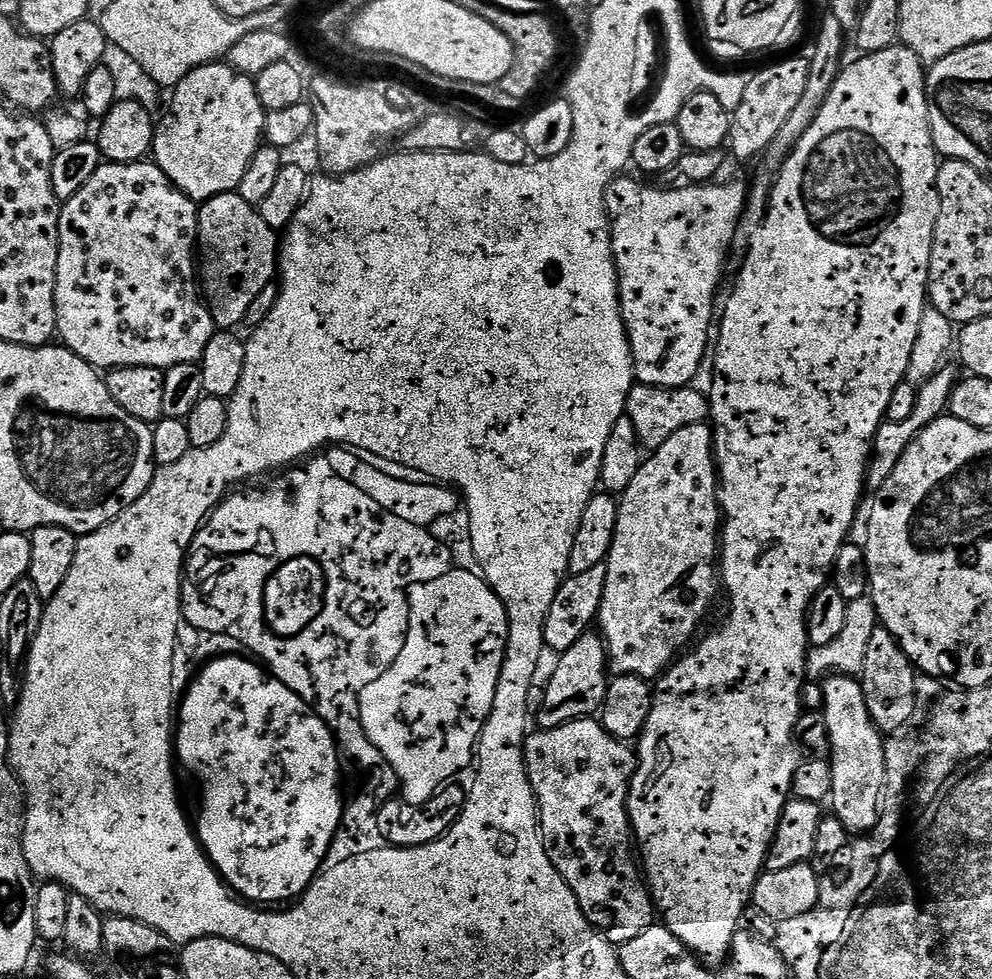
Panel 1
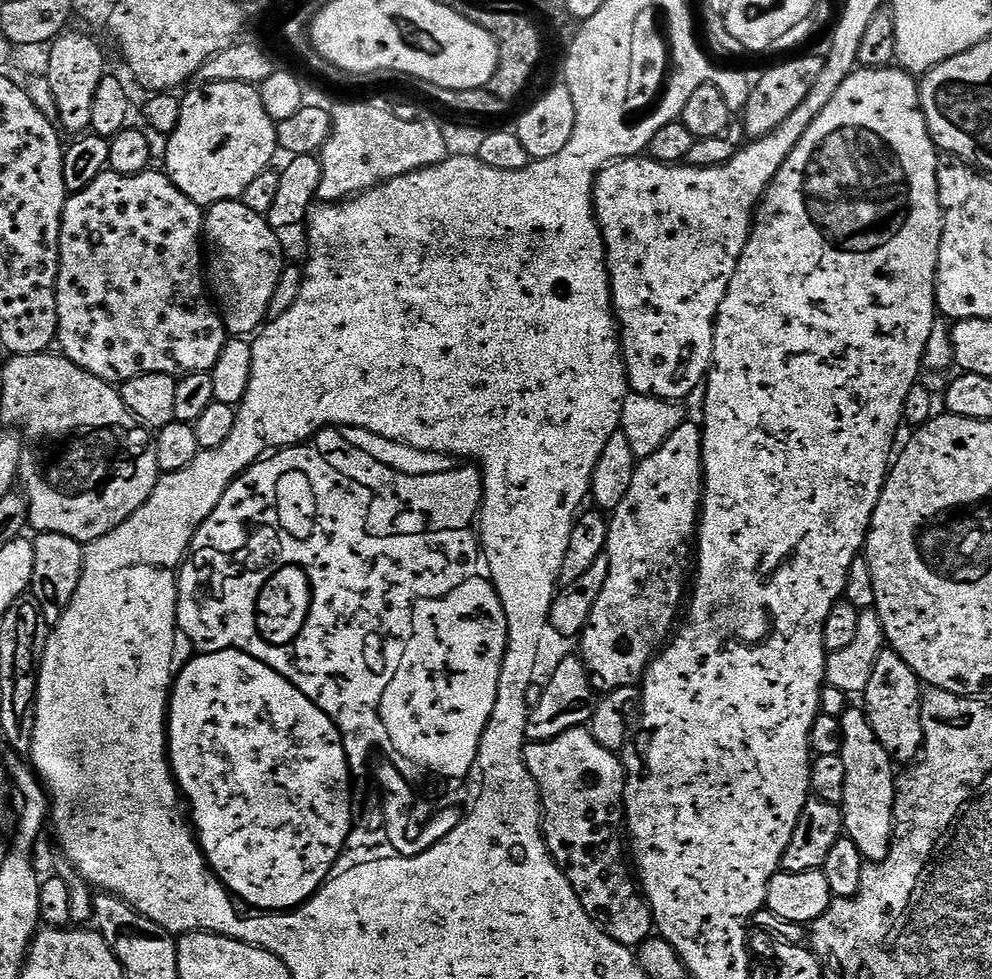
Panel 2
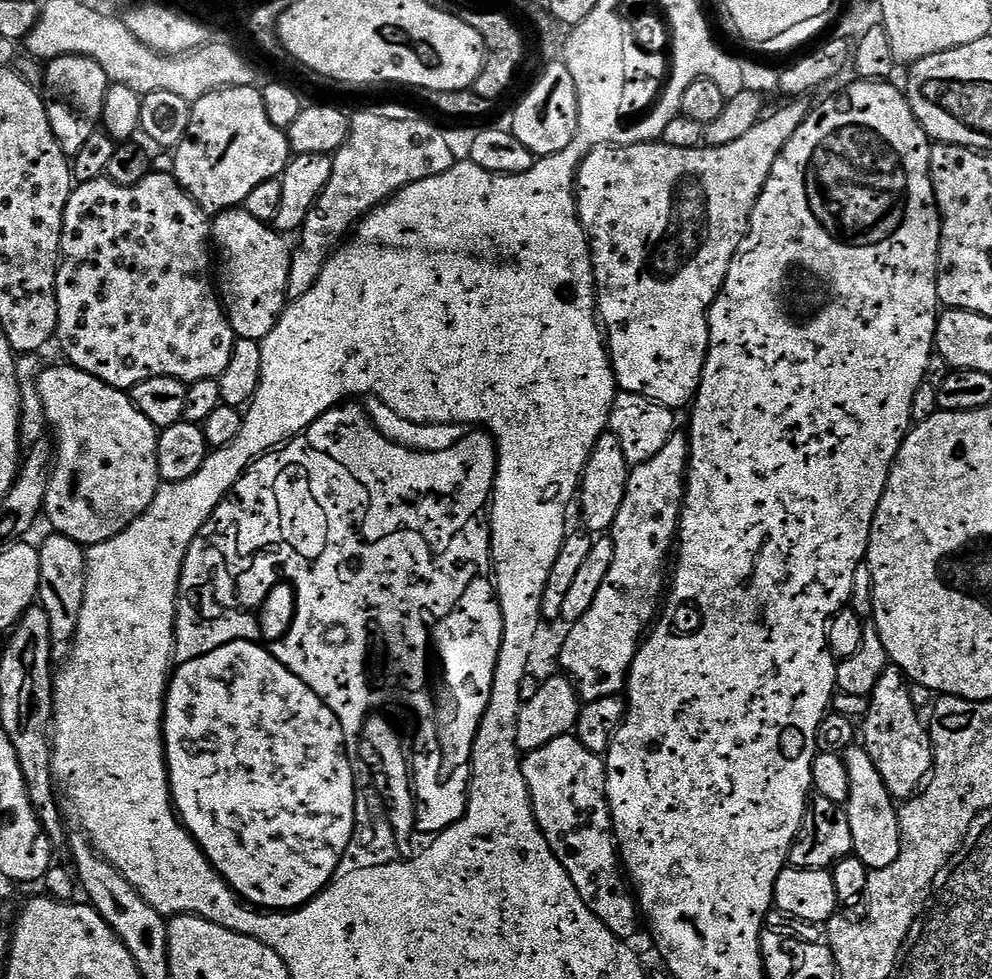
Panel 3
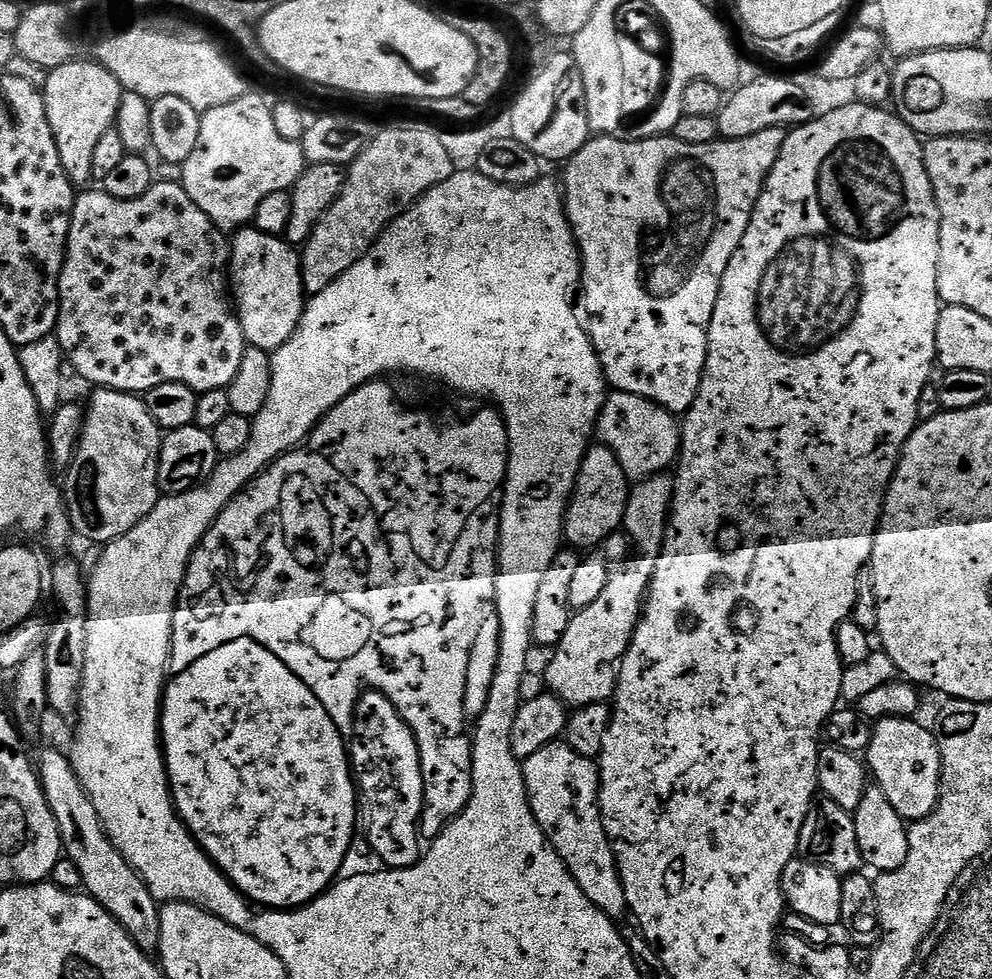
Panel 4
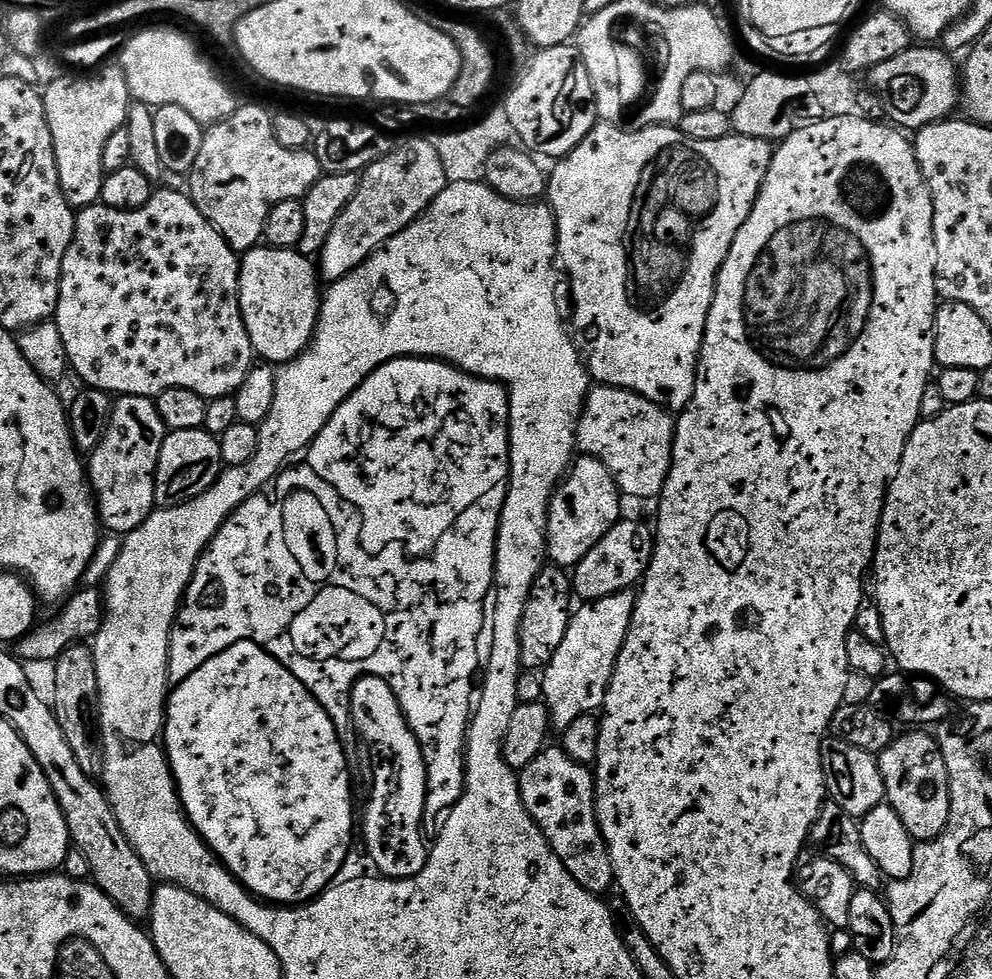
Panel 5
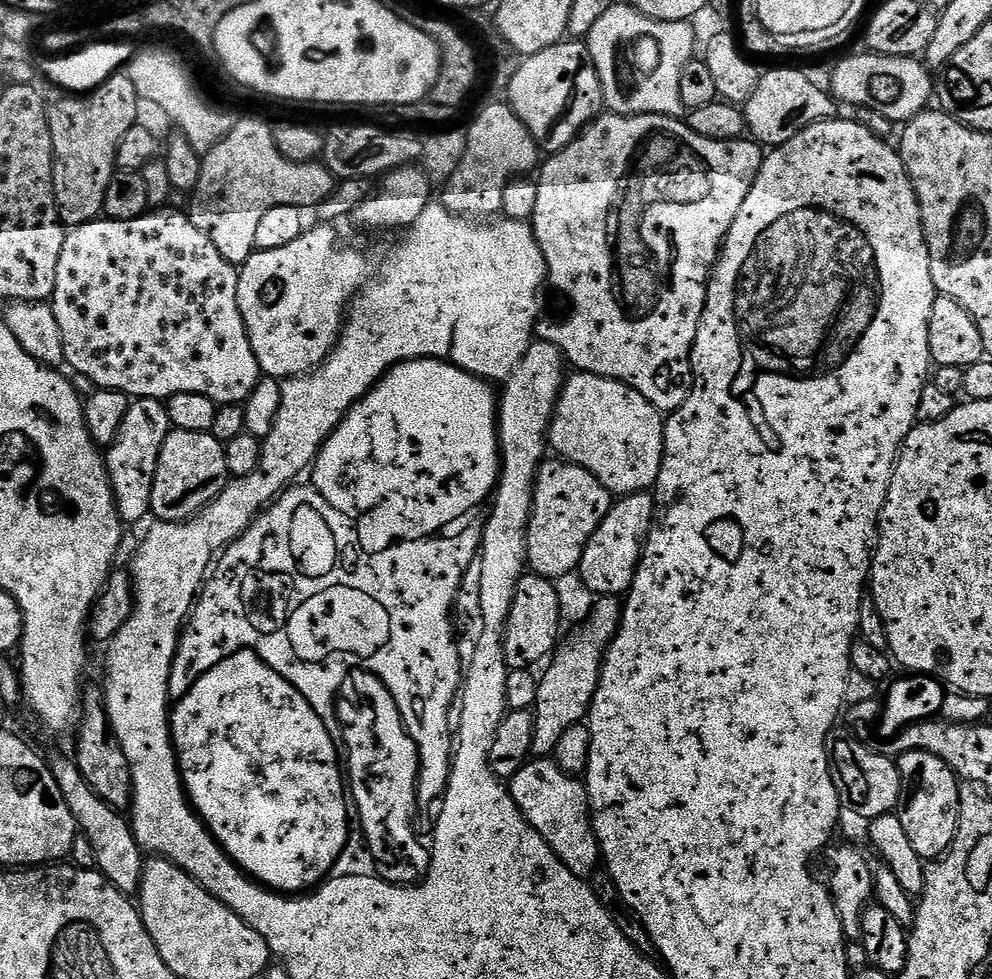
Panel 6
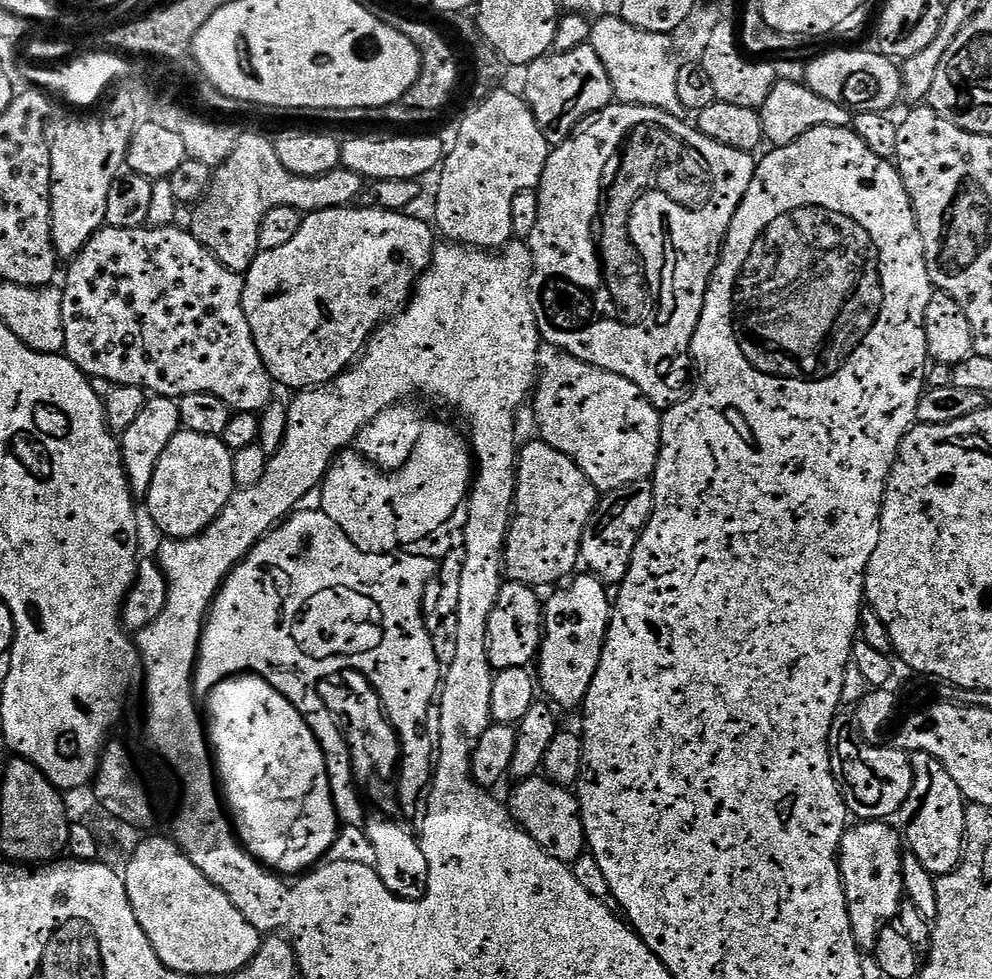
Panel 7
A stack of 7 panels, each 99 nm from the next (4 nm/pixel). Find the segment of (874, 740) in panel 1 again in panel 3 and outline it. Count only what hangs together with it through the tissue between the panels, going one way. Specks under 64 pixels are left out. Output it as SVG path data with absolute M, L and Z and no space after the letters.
M853 746L844 753L844 765L850 774L850 794L846 811L850 818L852 851L869 870L890 866L900 856L900 814L897 801L886 790L878 766L862 746Z

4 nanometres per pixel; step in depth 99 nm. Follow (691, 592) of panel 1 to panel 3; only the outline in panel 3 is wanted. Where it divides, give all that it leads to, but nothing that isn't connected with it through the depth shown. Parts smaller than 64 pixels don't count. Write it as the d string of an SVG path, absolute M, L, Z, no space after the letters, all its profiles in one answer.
M672 435L666 446L662 446L662 450L654 454L654 458L635 465L629 471L626 498L622 498L622 510L618 510L618 518L614 518L610 529L614 562L610 562L610 570L606 578L602 578L598 594L594 594L594 606L590 606L590 610L586 610L586 614L582 614L582 618L578 618L578 622L567 629L568 637L560 648L559 671L576 685L576 693L580 695L581 701L620 696L625 691L628 672L632 669L642 637L661 611L662 593L666 588L664 567L667 564L669 567L670 557L678 540L680 509L684 507L684 485L688 470L690 440L687 435L680 435Z

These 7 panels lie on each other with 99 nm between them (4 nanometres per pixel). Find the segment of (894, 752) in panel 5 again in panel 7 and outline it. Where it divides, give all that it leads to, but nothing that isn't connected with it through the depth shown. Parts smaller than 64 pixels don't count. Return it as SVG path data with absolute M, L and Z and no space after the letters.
M913 752L911 758L912 789L902 809L908 829L903 829L902 836L907 851L922 862L933 878L939 878L955 870L964 857L966 801L958 790L958 782L946 774L946 766L942 766L938 758L924 752Z

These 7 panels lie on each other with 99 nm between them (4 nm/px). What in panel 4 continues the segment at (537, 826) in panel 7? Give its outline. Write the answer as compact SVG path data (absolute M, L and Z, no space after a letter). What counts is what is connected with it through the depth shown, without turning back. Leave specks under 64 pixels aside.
M556 741L532 754L523 761L522 767L528 791L528 804L532 807L534 818L552 843L552 849L560 855L562 862L568 867L568 873L572 875L574 882L578 882L582 894L586 894L586 898L590 898L590 902L608 916L619 918L620 915L625 915L628 912L626 894L620 881L620 872L616 869L616 855L612 852L612 843L601 818L600 774L597 763L578 754L568 744Z

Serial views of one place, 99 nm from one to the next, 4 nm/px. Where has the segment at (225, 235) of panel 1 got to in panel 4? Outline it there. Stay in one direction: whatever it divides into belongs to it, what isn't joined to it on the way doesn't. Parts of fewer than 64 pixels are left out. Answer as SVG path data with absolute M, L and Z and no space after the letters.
M255 226L239 229L230 240L230 292L234 297L236 317L240 319L245 341L269 354L275 352L294 334L304 313L306 293L302 286L299 251L279 236L262 234Z

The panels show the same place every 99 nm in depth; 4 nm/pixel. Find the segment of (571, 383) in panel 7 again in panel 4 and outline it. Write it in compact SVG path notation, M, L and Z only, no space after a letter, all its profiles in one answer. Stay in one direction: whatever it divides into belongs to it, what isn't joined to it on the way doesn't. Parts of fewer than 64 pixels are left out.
M612 390L605 395L594 432L599 443L605 444L614 454L618 466L622 466L629 481L639 482L667 473L677 463L680 454L680 430L677 417L662 406L638 394Z

